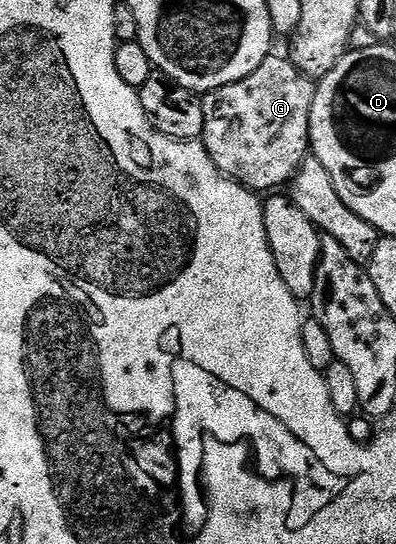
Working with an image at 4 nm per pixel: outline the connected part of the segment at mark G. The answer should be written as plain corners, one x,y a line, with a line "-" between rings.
271,52
262,61
260,68
244,76
244,80
236,80
209,91
202,98
204,132
200,141
206,147
208,156
212,156
212,164
216,164
216,168
220,168
224,176
255,192
274,192
277,191
274,190
277,186
285,187
293,183
294,173
302,167
302,161
311,153
310,117
315,85
315,79
301,74
289,57
282,55
281,58
278,52

